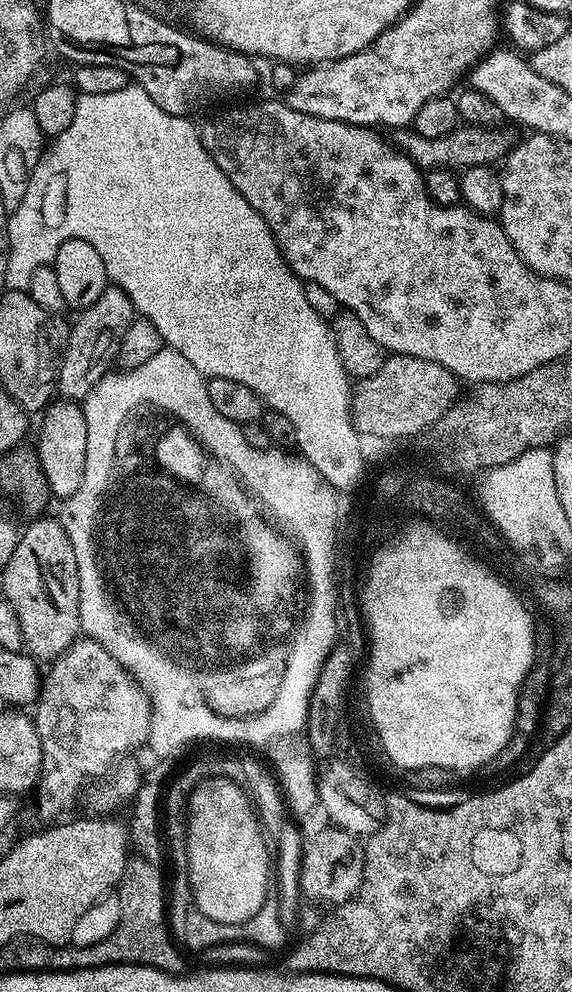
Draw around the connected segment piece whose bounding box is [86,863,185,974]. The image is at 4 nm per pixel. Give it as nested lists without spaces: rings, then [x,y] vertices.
[[[134,863],[131,868],[124,869],[124,879],[118,885],[120,892],[120,917],[116,920],[116,926],[108,937],[104,936],[94,942],[94,950],[86,954],[86,960],[90,958],[100,958],[105,962],[100,962],[100,968],[107,964],[141,964],[157,968],[163,972],[180,974],[185,971],[184,960],[180,957],[180,952],[176,949],[176,944],[172,941],[172,936],[168,933],[168,920],[164,917],[164,883],[165,875],[156,875],[148,864]]]

